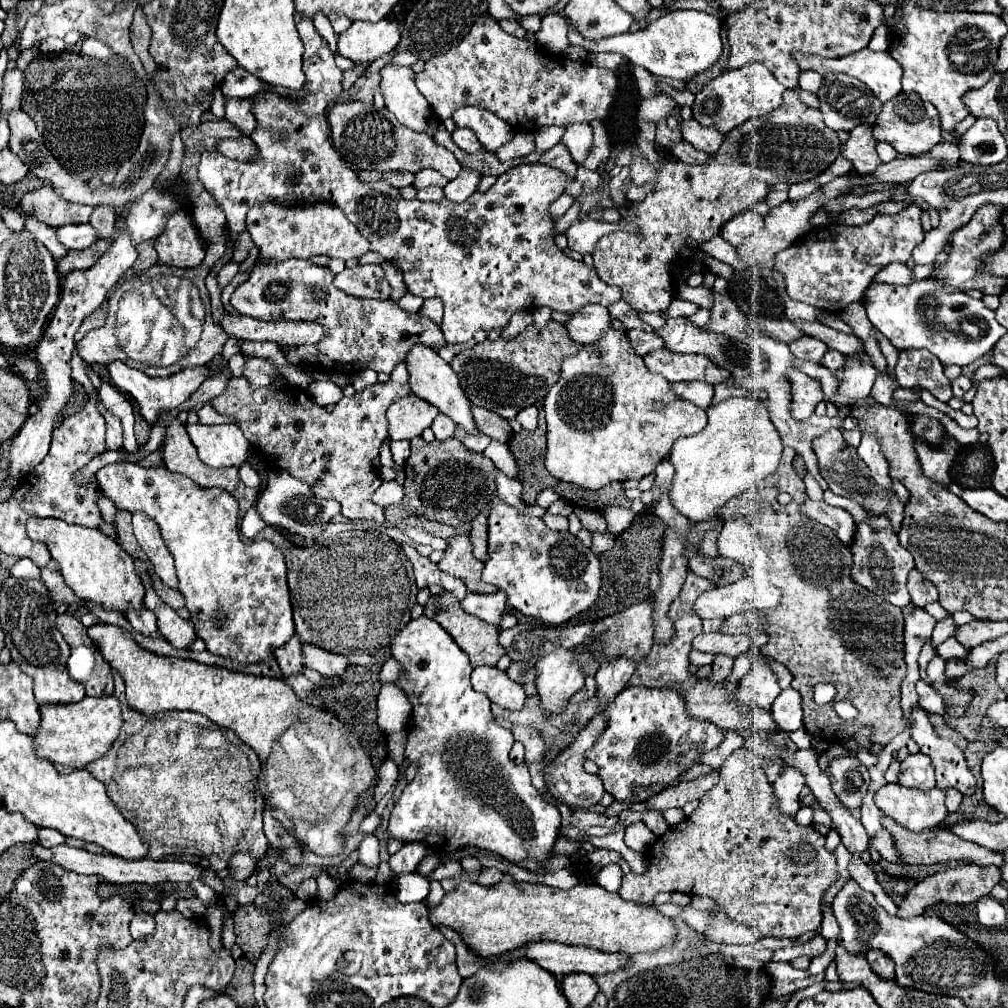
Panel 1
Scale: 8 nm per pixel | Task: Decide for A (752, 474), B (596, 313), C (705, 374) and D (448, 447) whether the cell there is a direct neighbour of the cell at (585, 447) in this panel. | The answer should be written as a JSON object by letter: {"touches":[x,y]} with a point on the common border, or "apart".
{"A":{"touches":[690,435]},"B":{"touches":[598,338]},"C":{"touches":[655,371]},"D":"apart"}

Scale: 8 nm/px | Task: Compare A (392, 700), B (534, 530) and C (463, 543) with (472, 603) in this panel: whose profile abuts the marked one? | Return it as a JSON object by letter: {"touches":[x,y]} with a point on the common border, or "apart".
{"A":"apart","B":{"touches":[505,596]},"C":{"touches":[482,592]}}

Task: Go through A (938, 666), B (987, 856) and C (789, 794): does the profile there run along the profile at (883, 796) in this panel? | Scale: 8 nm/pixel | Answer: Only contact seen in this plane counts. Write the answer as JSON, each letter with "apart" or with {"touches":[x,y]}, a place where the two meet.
{"A":"apart","B":{"touches":[910,829]},"C":"apart"}

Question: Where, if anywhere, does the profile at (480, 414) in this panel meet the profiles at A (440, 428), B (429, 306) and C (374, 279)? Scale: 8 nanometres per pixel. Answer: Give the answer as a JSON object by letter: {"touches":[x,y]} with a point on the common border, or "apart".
{"A":"apart","B":"apart","C":"apart"}

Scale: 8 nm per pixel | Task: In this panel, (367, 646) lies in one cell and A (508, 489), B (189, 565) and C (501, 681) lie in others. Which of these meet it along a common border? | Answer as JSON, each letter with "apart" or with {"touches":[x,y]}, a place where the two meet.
{"A":"apart","B":{"touches":[286,577]},"C":"apart"}

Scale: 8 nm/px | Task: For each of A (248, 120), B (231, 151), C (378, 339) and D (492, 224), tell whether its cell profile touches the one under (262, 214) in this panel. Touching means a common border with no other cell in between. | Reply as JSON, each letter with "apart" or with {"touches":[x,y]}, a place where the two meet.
{"A":"apart","B":"apart","C":{"touches":[298,258]},"D":{"touches":[313,202]}}

